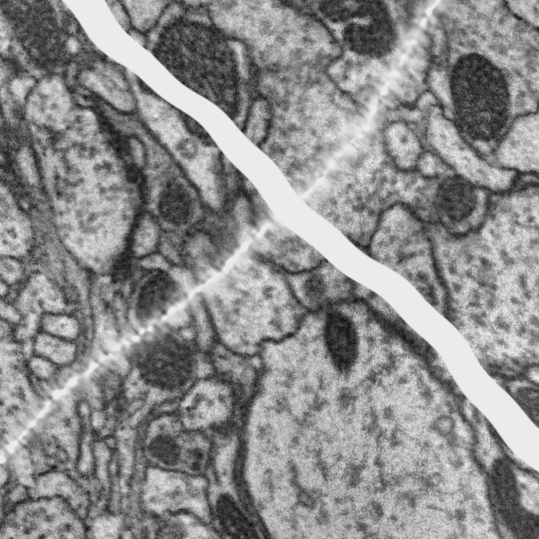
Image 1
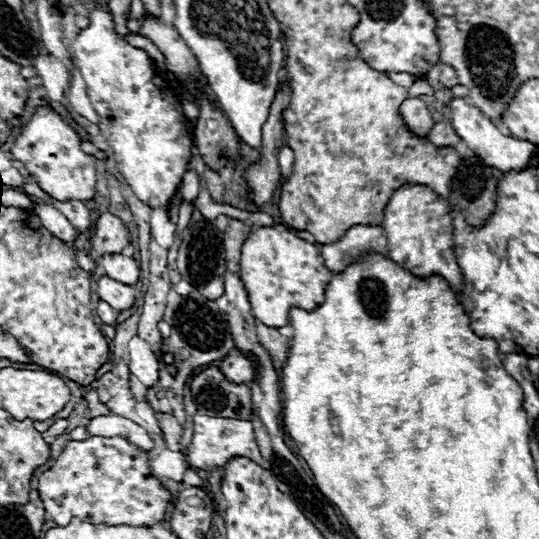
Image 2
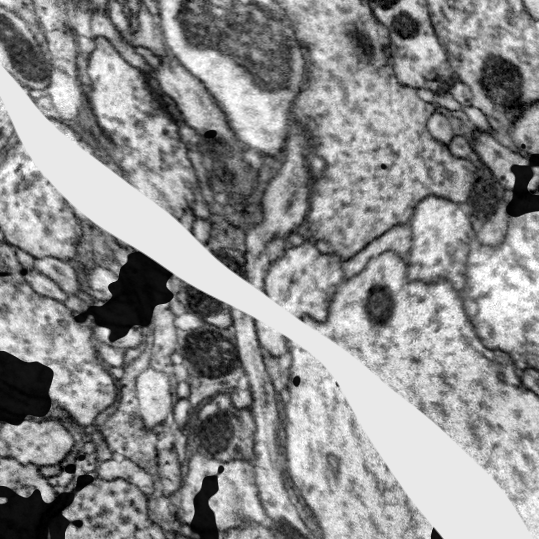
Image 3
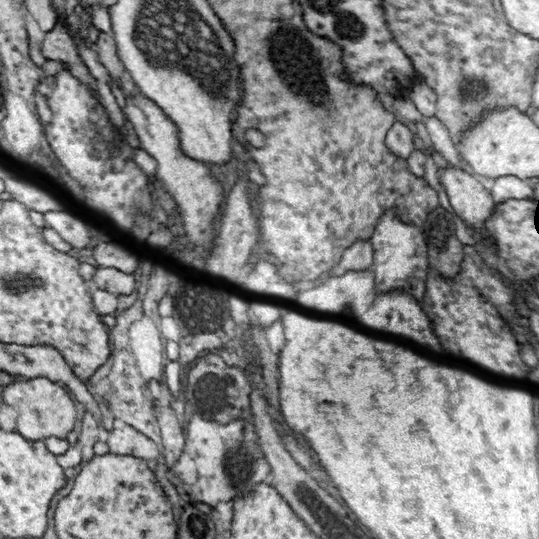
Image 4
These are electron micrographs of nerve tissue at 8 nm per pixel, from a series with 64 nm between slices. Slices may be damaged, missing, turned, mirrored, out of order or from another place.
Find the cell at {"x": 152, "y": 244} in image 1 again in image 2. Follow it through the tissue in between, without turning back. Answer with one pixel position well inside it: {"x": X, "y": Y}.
{"x": 191, "y": 187}

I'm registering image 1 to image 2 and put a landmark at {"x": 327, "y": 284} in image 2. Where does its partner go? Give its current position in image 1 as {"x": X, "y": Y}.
{"x": 296, "y": 312}

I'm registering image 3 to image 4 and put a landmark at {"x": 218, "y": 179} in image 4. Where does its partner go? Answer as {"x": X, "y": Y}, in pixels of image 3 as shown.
{"x": 268, "y": 159}

